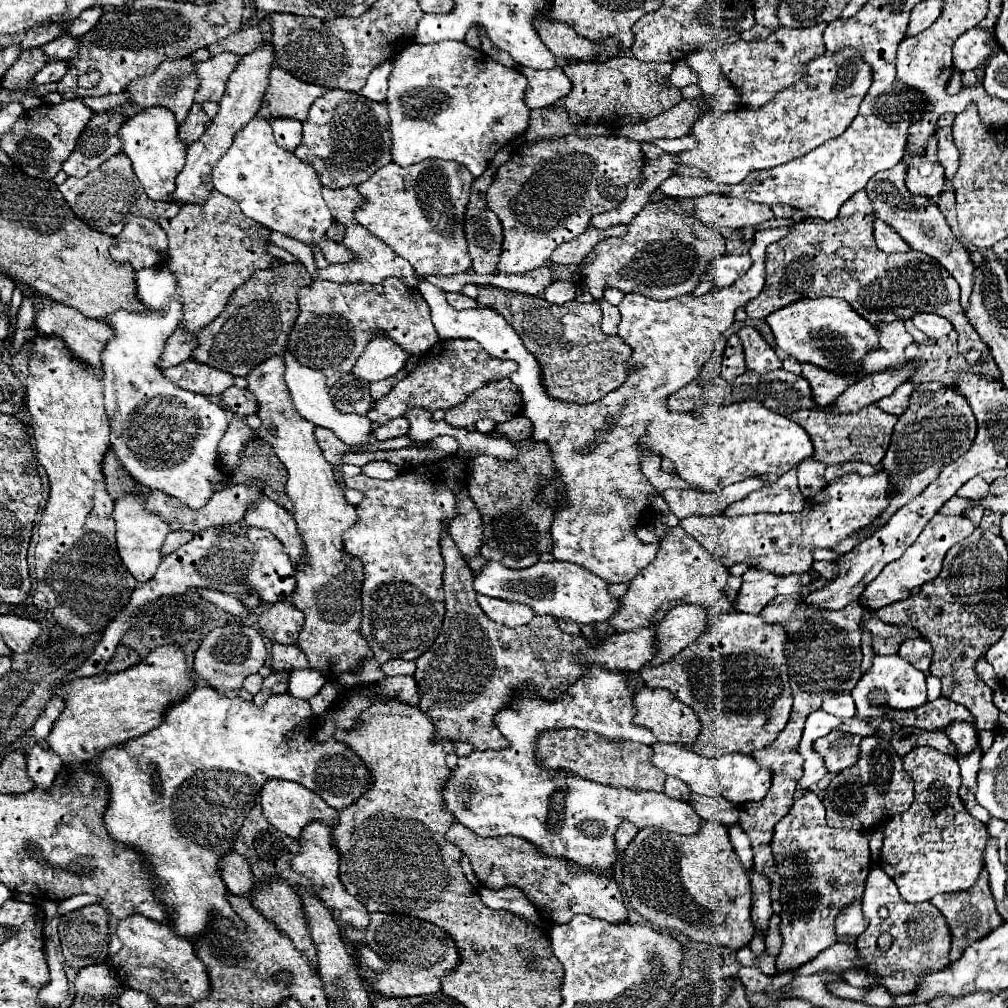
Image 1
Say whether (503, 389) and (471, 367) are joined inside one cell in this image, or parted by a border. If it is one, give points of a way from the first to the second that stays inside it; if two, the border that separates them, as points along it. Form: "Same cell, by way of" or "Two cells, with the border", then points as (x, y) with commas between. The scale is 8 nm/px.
Two cells, with the border (446, 411), (464, 402), (470, 392), (479, 390), (490, 382), (510, 377)

